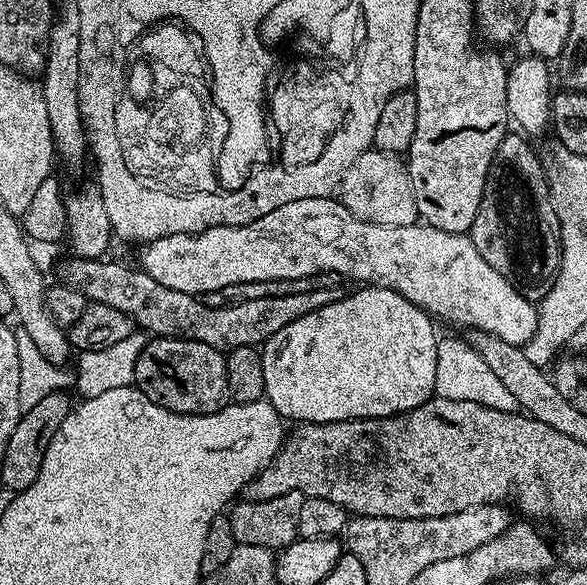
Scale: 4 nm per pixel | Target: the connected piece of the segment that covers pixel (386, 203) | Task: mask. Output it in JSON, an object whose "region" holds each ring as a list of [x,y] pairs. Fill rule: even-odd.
{"region":[[[372,149],[361,153],[361,157],[357,157],[343,175],[337,195],[351,212],[370,223],[409,225],[419,219],[407,164],[400,156],[390,155],[387,151]]]}

